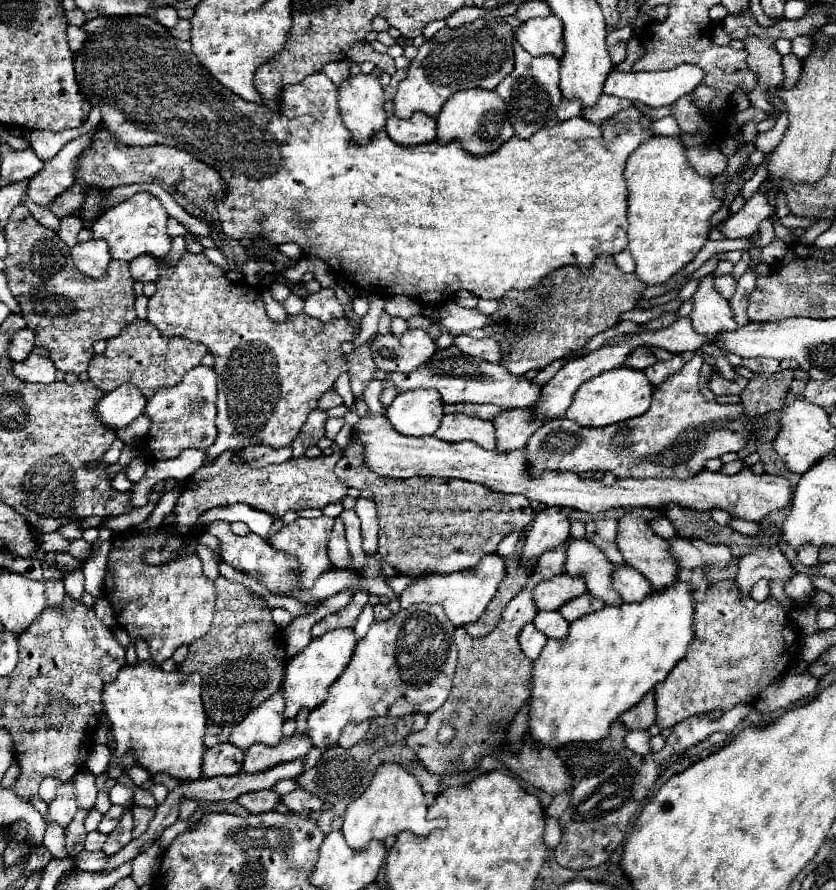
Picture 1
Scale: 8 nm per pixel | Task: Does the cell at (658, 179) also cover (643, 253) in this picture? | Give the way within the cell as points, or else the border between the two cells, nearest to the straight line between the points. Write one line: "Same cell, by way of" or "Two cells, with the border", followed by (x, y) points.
Same cell, by way of (642, 252)

